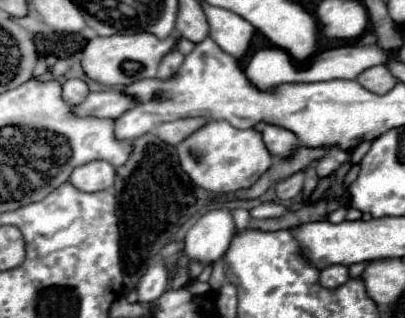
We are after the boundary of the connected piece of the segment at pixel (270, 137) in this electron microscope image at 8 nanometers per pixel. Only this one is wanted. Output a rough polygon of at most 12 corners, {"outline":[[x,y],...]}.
{"outline":[[273,123],[263,125],[263,141],[275,157],[299,147],[297,135]]}

